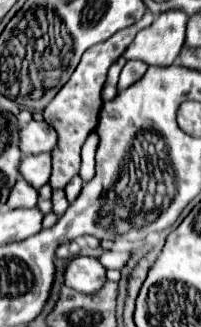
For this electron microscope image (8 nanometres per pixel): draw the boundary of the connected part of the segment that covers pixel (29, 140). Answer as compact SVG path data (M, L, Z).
M31 120L27 126L19 132L19 150L27 154L43 154L55 148L57 134L47 122L35 122Z

